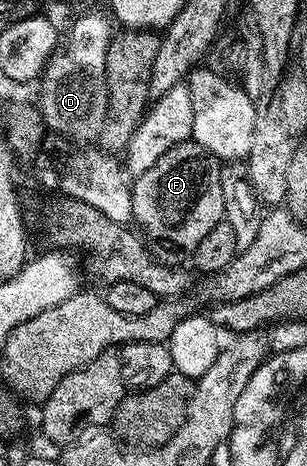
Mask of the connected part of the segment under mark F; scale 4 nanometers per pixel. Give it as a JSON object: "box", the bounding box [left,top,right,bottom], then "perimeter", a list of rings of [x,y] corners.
{"box":[131,140,224,266],"perimeter":[[[188,140],[169,148],[149,172],[134,179],[131,216],[138,233],[147,243],[147,251],[158,262],[166,266],[186,263],[197,244],[201,244],[201,239],[218,222],[224,221],[220,169],[220,159],[214,158],[195,141]]]}

